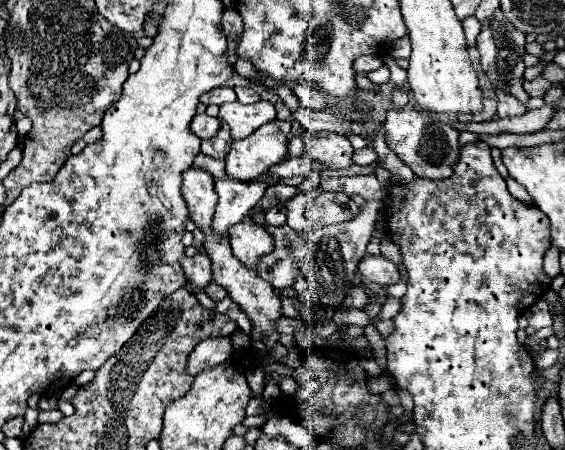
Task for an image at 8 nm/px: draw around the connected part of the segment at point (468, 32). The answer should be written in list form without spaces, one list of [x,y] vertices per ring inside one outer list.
[[[467,16],[467,20],[463,20],[463,28],[465,28],[465,36],[467,36],[467,44],[475,46],[475,38],[481,32],[481,22],[475,16]]]

